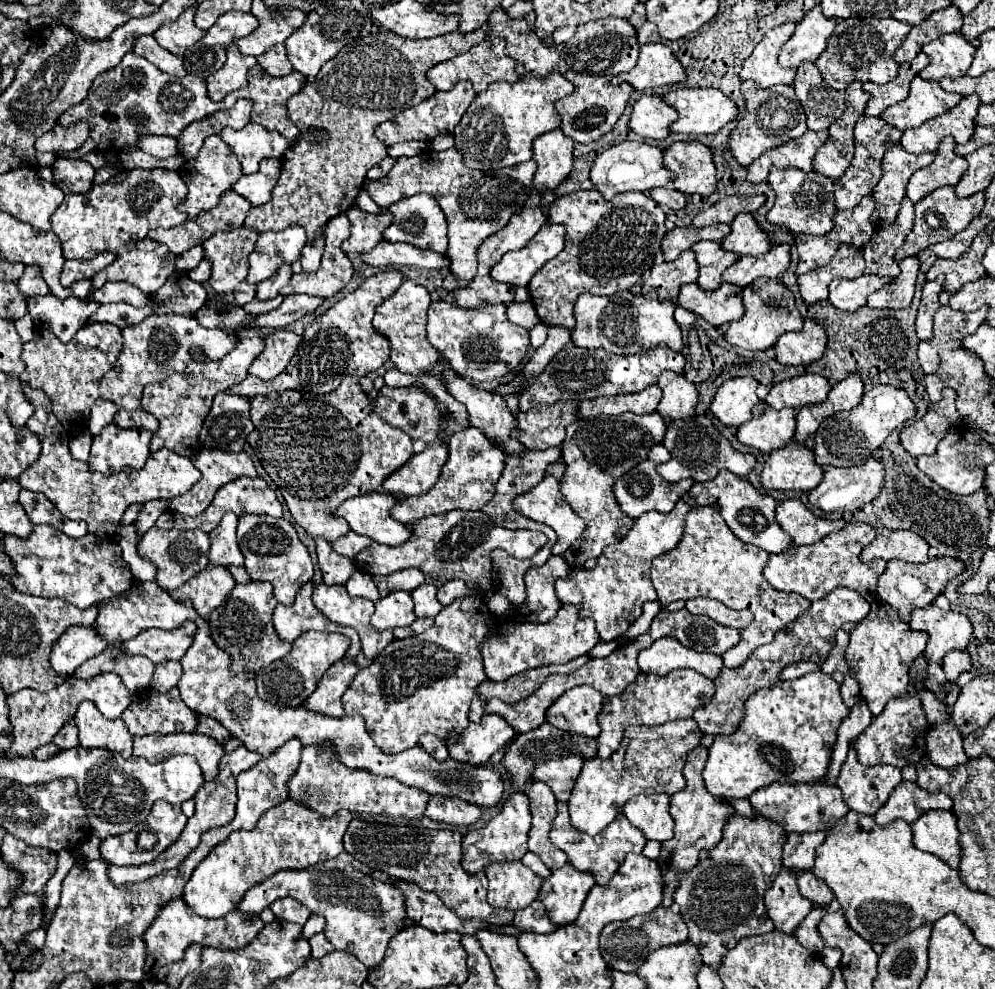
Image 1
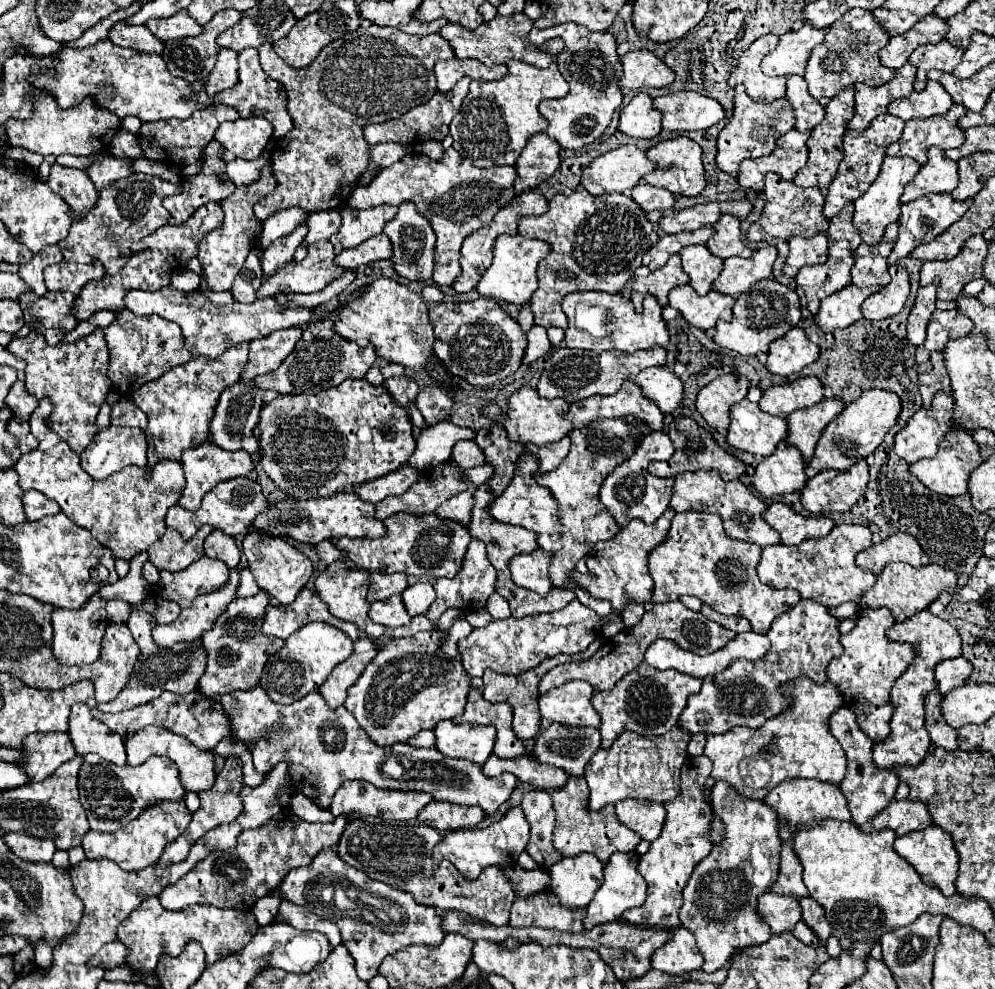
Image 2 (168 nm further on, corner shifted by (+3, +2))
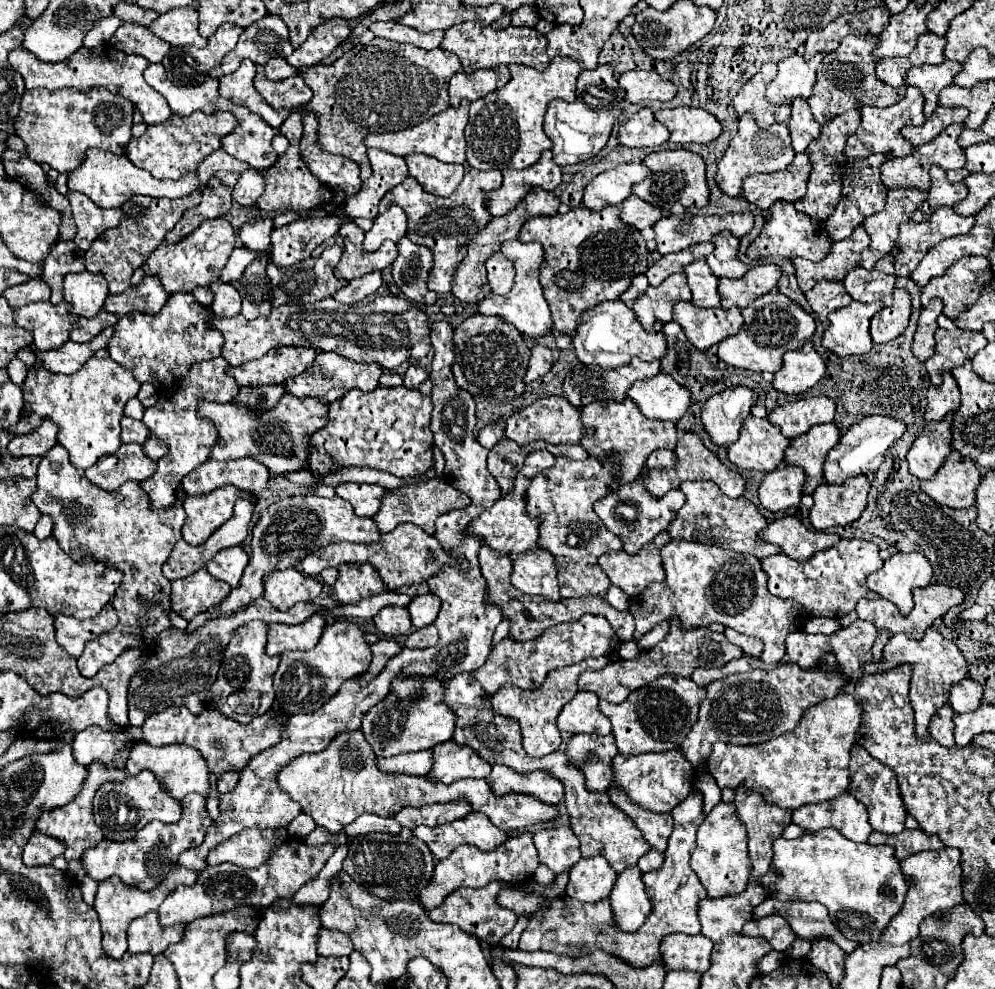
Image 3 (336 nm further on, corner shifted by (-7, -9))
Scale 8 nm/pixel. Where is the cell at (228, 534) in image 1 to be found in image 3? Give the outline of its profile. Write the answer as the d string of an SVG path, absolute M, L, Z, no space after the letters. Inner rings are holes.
M241 546L225 548L207 564L207 572L213 574L217 580L227 582L231 588L237 588L239 578L247 566L247 560L249 556Z

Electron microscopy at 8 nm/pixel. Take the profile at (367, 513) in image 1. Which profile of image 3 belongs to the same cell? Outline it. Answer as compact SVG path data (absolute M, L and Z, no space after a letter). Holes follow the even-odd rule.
M305 494L305 496L291 496L285 500L279 500L271 504L267 510L259 514L259 520L253 528L253 554L249 556L249 564L241 576L239 588L233 588L231 594L213 610L197 614L191 622L187 632L195 632L201 624L205 624L211 618L225 618L237 612L237 608L247 606L255 598L259 598L261 592L261 580L265 574L273 570L285 570L289 566L297 566L299 560L303 560L307 554L311 554L315 548L333 544L333 542L377 542L379 540L377 524L373 524L371 518L359 518L353 512L353 506L345 502L343 498L321 498L317 494Z

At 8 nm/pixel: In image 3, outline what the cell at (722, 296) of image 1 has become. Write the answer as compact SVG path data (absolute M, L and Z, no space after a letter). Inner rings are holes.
M693 302L675 304L673 320L697 350L707 350L727 336L737 334L743 324L739 308L697 308Z

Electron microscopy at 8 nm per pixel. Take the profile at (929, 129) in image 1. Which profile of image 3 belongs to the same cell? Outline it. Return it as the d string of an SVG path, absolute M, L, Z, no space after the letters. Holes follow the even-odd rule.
M949 126L945 128L935 140L917 146L909 156L905 158L887 158L881 166L881 180L887 188L919 188L919 190L929 190L929 168L939 166L943 170L959 170L965 166L965 152L957 144L957 138L961 134L963 126Z

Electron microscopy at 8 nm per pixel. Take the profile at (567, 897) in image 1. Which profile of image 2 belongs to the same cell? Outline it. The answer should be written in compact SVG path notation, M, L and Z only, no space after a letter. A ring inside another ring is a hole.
M581 853L551 865L549 875L551 891L559 897L559 903L569 909L583 909L603 881L603 865L595 855Z

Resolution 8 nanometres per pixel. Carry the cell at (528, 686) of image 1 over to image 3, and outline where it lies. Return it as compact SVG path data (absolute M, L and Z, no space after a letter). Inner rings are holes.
M601 656L601 658L581 660L579 664L565 666L561 670L553 670L553 672L549 672L549 676L543 682L543 686L533 690L533 692L523 692L523 690L515 688L515 686L505 686L497 694L493 694L493 698L491 698L493 710L499 716L515 718L519 722L519 726L521 726L525 752L529 756L533 756L533 758L543 758L545 754L551 754L561 746L561 734L559 734L559 728L557 728L555 722L557 722L557 716L559 716L561 708L575 696L579 674L585 672L585 670L601 670L607 664L609 664L609 658Z

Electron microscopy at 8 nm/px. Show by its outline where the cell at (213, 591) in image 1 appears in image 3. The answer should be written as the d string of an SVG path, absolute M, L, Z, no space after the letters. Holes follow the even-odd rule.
M201 568L193 576L175 580L171 586L173 612L177 612L185 620L207 612L215 604L221 604L221 600L225 600L225 596L229 596L231 592L229 584L213 578L205 568Z

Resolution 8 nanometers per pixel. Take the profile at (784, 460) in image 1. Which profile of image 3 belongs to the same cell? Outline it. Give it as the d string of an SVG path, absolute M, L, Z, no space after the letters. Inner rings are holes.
M781 464L773 472L765 474L759 486L761 506L771 512L781 512L801 502L801 490L805 484L805 472L797 466Z

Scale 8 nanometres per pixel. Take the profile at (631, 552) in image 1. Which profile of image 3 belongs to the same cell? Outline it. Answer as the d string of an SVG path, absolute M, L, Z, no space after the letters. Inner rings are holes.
M661 532L651 544L641 548L635 556L619 552L607 552L599 558L601 570L607 574L611 584L619 586L631 598L647 588L651 582L661 582L665 572L661 566L659 550L671 540L667 532Z

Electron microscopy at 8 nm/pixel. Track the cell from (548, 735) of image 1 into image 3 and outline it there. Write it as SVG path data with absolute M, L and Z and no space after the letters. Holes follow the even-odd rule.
M575 734L567 744L569 760L587 776L587 788L595 792L605 792L613 784L613 756L617 756L617 746L613 734Z

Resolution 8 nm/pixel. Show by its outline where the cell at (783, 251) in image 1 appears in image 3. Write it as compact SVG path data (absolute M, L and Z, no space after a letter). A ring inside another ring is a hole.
M761 264L755 268L749 268L743 278L731 280L731 278L719 278L719 296L721 296L721 308L729 310L733 306L745 308L759 296L771 292L777 286L777 280L781 276L781 268L775 264Z

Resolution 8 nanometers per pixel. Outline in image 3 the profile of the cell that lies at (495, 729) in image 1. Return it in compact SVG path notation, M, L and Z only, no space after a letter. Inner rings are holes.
M453 740L433 748L433 768L429 778L451 784L461 778L487 778L491 766L481 760L471 748L459 746Z

